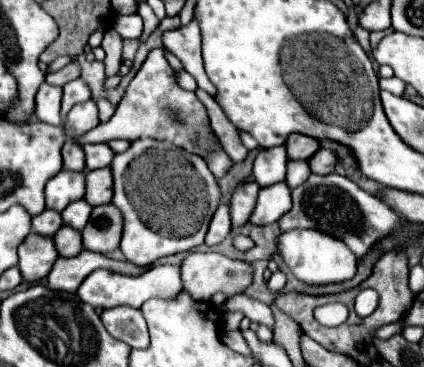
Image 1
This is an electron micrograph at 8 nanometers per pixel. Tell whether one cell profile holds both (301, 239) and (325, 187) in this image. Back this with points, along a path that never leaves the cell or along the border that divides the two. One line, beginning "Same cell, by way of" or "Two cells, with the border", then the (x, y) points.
Two cells, with the border (283, 233), (300, 228), (327, 232), (332, 236), (336, 236), (337, 239), (343, 240), (343, 243), (346, 243), (347, 247), (359, 259)

